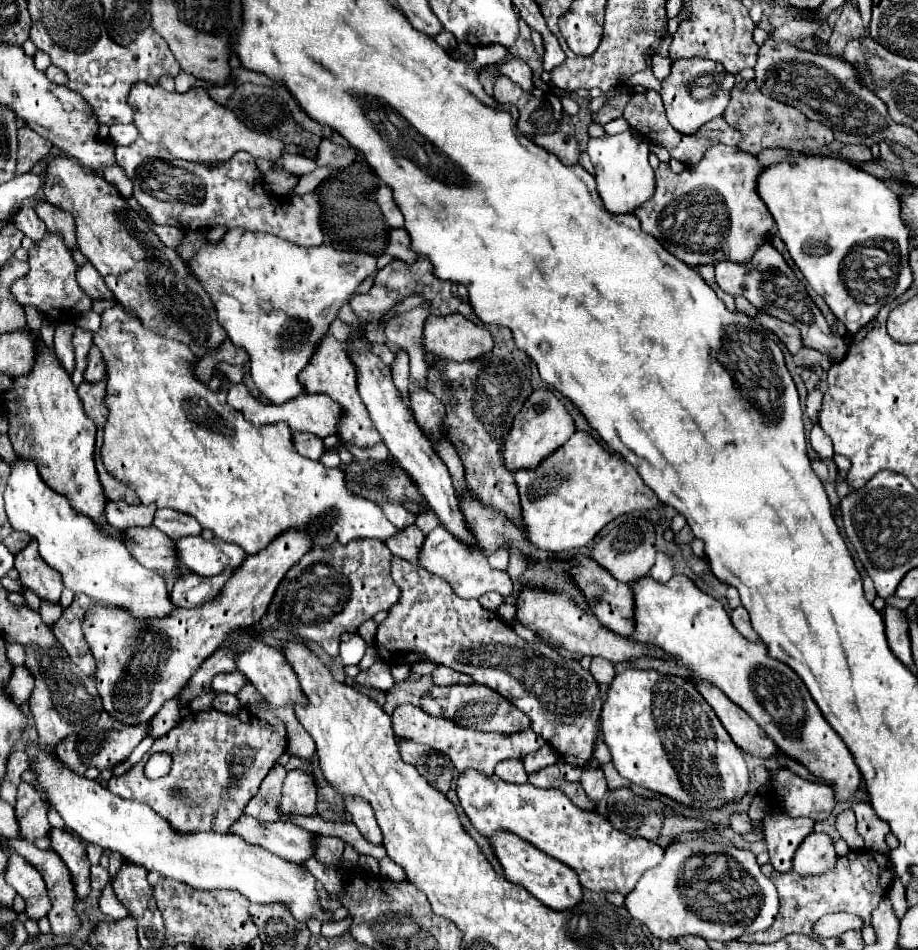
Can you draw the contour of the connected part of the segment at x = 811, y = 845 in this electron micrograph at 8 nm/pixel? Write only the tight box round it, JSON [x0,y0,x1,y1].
[793,832,837,876]

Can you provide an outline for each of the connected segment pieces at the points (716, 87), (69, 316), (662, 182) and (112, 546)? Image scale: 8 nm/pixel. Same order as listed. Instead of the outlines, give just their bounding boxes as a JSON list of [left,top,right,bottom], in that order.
[[661,58,735,134],[11,234,91,322],[633,146,775,270],[5,456,171,616]]

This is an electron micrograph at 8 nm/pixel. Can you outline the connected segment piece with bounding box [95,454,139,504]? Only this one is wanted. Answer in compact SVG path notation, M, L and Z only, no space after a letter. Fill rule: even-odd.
M101 454L95 456L95 464L97 464L99 480L101 480L103 488L105 488L105 496L107 496L109 500L125 500L125 502L129 502L129 504L139 504L137 494L133 494L131 488L127 488L123 482L115 480L115 478L105 470L103 460L101 460Z

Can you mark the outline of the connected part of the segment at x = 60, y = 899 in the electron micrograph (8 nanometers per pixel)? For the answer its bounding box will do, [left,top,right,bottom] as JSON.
[7,838,79,934]

